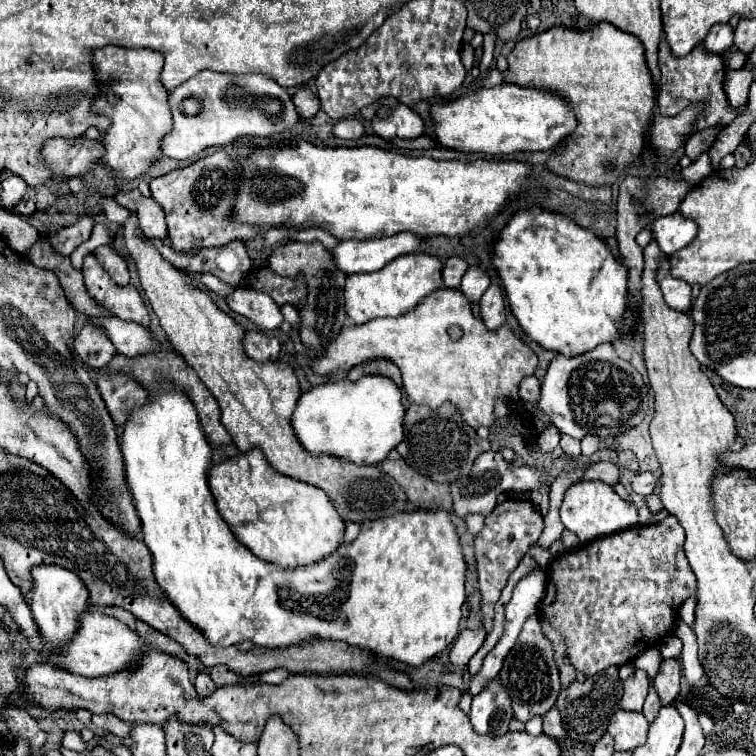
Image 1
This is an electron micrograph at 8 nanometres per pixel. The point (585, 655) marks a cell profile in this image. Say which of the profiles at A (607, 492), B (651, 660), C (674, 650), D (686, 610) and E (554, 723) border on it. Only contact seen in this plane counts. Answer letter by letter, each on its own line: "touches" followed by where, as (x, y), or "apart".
A: touches (610, 534)
B: touches (643, 651)
C: touches (661, 639)
D: touches (683, 603)
E: apart

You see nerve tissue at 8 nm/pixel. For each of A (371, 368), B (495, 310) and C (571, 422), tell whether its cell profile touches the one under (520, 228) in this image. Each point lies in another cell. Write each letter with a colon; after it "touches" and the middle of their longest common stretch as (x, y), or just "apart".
A: apart
B: touches (504, 296)
C: touches (583, 352)

